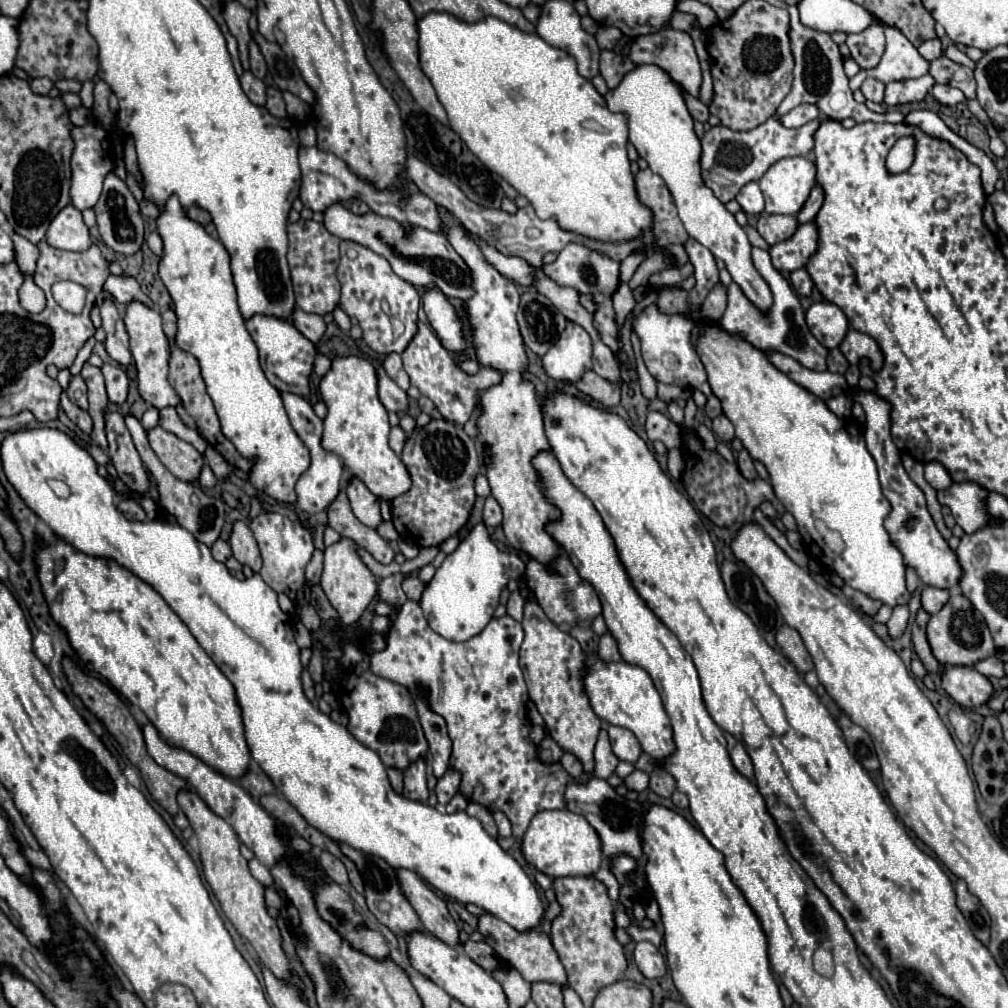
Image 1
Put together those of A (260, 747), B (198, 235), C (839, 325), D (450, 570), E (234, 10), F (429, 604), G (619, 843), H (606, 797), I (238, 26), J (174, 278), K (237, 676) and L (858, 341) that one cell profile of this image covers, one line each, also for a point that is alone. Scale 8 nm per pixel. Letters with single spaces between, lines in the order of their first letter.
A K
B J
C
D F
E I
G H
L

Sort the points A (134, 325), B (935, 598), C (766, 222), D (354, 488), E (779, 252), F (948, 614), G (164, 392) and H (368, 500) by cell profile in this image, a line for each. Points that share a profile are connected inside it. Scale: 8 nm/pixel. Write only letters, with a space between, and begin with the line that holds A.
A G
B
C
D H
E
F

